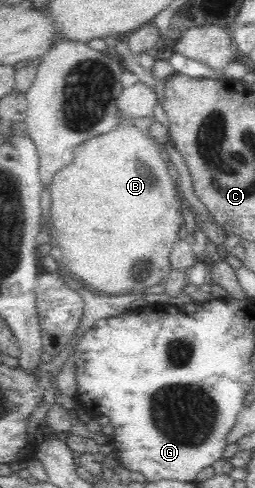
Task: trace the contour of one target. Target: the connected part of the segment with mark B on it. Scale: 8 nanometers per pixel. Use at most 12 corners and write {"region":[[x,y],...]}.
{"region":[[131,124],[74,147],[52,243],[102,296],[172,271],[187,206]]}

